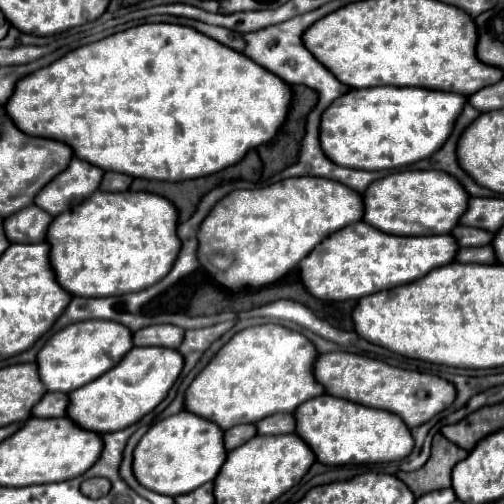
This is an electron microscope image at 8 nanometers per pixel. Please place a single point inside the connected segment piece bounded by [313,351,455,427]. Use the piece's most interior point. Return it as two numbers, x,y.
416,397

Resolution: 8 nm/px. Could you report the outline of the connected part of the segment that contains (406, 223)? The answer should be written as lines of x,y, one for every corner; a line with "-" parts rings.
397,171
373,181
363,193
363,219
371,227
391,235
441,235
451,233
467,209
467,193
461,183
443,171

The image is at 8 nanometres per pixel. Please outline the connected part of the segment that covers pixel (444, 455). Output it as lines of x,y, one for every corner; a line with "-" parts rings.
441,433
433,437
429,461
411,473
399,473
415,497
421,497
429,491
451,487
451,469
463,461
469,453
455,443
449,443

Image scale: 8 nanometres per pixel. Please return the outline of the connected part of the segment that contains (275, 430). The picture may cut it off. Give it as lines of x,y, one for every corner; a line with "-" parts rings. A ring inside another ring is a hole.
291,413
269,415
261,421
257,421
255,427
257,427
257,433
261,433
261,435
283,435
283,433
295,431
295,419

